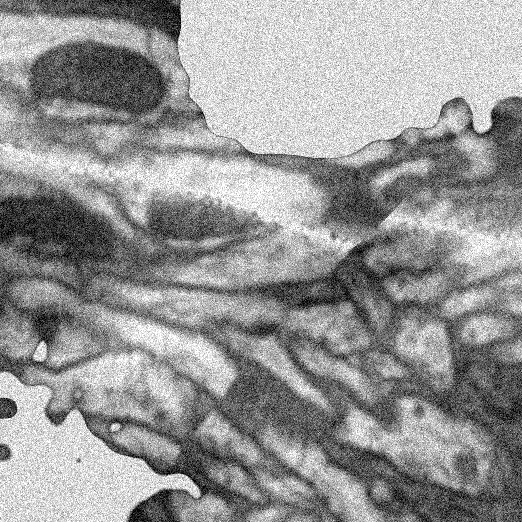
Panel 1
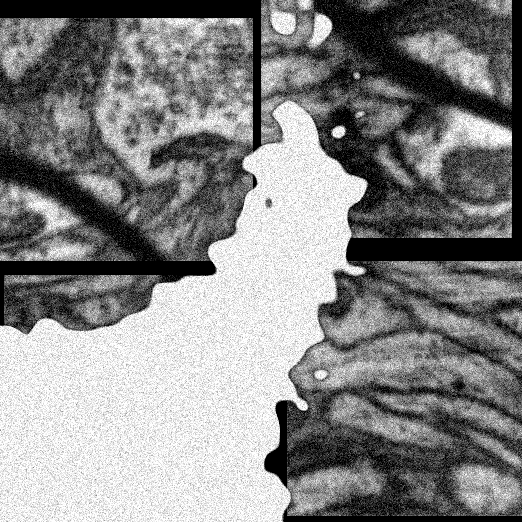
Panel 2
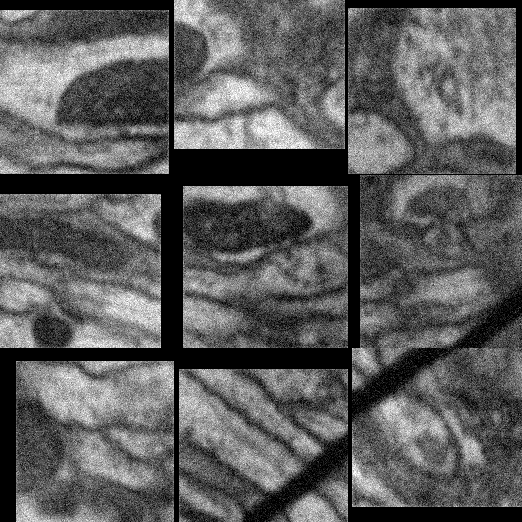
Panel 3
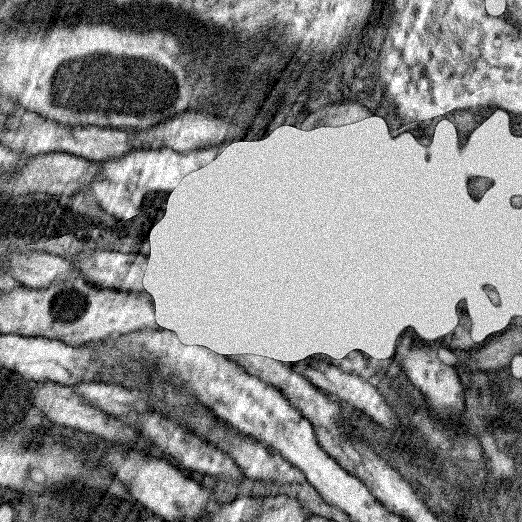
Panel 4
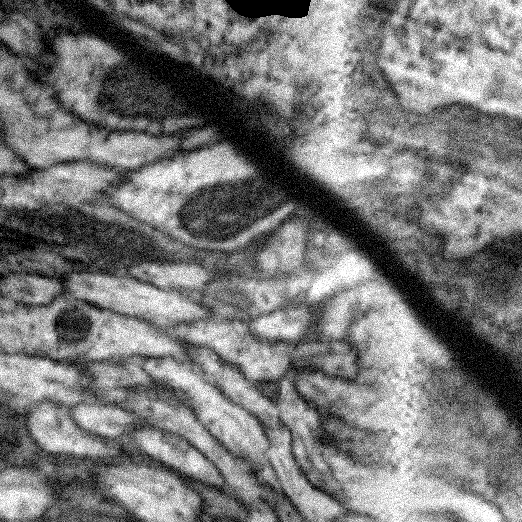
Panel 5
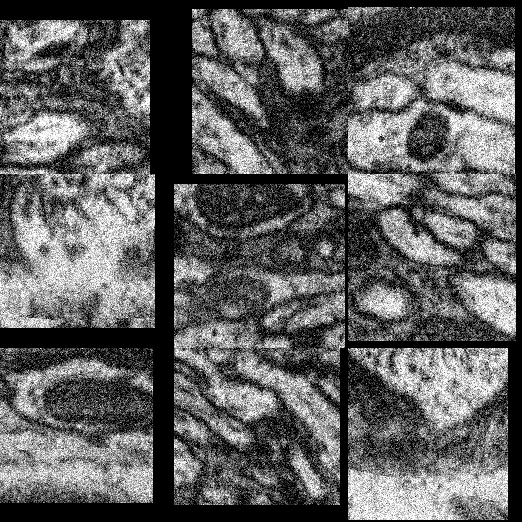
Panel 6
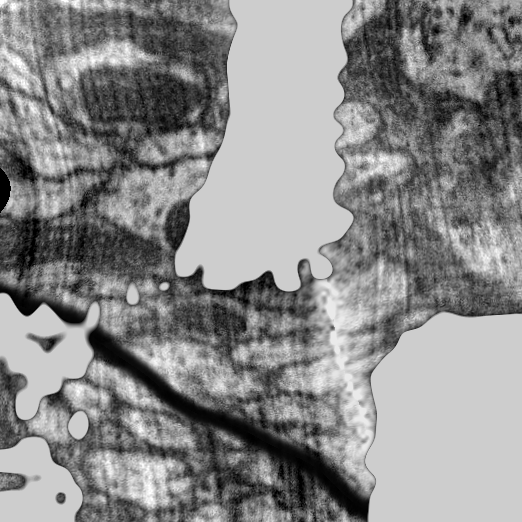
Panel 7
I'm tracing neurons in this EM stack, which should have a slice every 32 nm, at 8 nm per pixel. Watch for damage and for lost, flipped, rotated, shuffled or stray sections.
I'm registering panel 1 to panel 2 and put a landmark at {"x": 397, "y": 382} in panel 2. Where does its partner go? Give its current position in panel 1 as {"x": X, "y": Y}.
{"x": 106, "y": 409}

